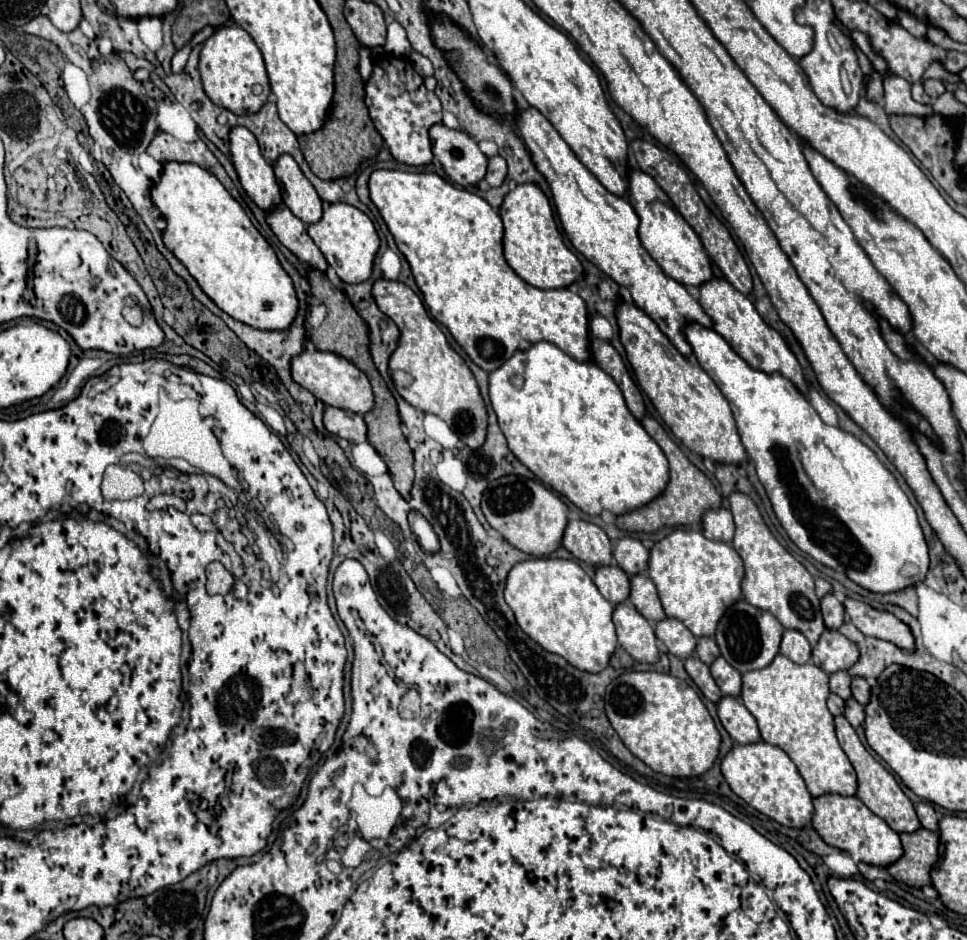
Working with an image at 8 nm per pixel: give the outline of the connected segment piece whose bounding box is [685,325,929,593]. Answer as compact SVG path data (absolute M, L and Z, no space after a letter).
M687 325L685 335L699 365L729 401L747 455L755 463L759 481L763 483L773 511L791 541L821 565L845 571L851 581L873 593L903 591L925 581L929 571L929 547L925 543L917 511L877 455L851 433L825 425L789 379L779 373L767 375L751 369L717 331L701 325Z

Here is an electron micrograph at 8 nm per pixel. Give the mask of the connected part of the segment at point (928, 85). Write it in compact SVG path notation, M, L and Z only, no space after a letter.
M927 79L927 81L923 83L923 87L925 87L925 93L927 93L931 99L937 99L941 93L945 93L945 85L943 85L943 81L939 81L939 79Z

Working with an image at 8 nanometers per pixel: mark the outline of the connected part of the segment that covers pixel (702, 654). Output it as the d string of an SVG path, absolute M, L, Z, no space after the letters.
M699 637L697 647L695 647L695 655L697 655L703 663L709 665L709 663L719 655L719 649L717 649L713 637Z

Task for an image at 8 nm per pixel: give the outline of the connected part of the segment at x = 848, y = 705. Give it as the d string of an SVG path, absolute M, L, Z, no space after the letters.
M853 697L845 701L845 713L843 713L843 715L847 717L847 721L849 721L853 727L859 727L859 725L863 723L863 719L865 719L863 705L859 705Z

